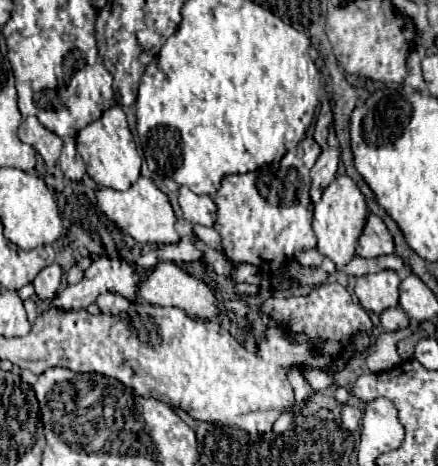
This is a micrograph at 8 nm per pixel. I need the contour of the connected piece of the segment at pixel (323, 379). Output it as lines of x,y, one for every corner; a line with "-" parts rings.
305,370
307,382
311,384
313,390
327,390
333,386
333,376
329,372
321,372
321,370

